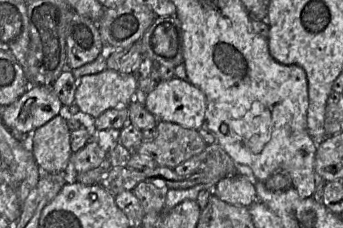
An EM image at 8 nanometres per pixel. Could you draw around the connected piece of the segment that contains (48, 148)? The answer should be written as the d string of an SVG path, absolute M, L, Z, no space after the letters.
M60 115L30 133L30 148L41 170L65 171L72 156L70 133L66 120Z

